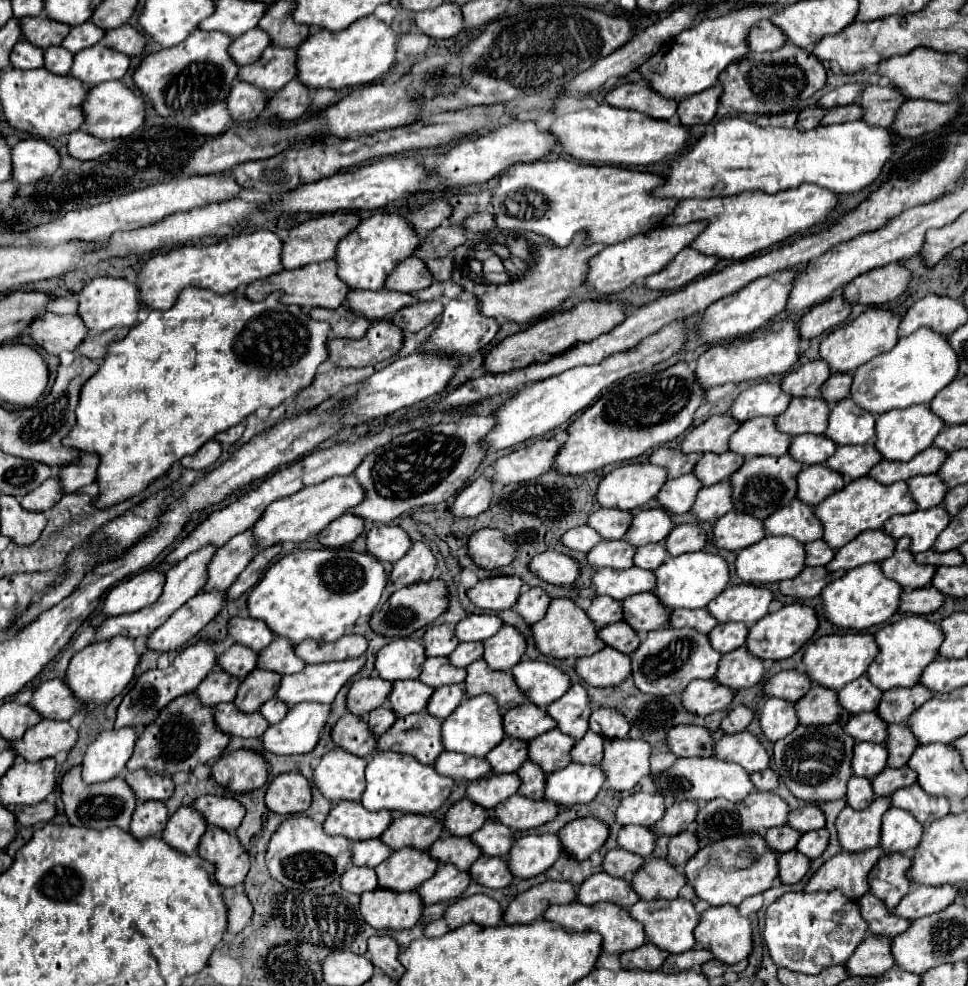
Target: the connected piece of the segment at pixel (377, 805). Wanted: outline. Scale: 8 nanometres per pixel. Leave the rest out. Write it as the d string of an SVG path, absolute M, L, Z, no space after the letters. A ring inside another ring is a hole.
M376 753L374 759L366 765L366 791L362 793L360 803L368 811L396 811L396 813L414 813L430 815L438 811L450 795L454 779L442 777L434 771L432 765L422 765L414 757L398 753Z

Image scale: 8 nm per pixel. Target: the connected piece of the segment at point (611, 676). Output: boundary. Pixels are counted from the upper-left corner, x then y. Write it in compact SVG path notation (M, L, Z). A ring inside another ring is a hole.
M604 647L596 655L580 657L574 665L580 679L592 687L610 687L622 683L630 675L630 657Z

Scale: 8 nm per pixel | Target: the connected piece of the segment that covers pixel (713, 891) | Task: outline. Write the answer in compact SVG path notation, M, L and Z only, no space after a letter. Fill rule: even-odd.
M738 835L736 839L724 839L722 843L714 843L710 847L702 847L684 867L684 875L694 889L694 893L708 901L712 907L720 905L738 905L744 897L766 891L772 885L772 879L778 877L778 855L770 851L760 835Z

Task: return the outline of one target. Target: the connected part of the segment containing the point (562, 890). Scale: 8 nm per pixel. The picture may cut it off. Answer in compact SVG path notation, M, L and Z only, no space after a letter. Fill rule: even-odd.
M546 881L520 893L504 911L506 925L520 925L536 921L550 905L568 905L576 899L576 887L564 881Z

